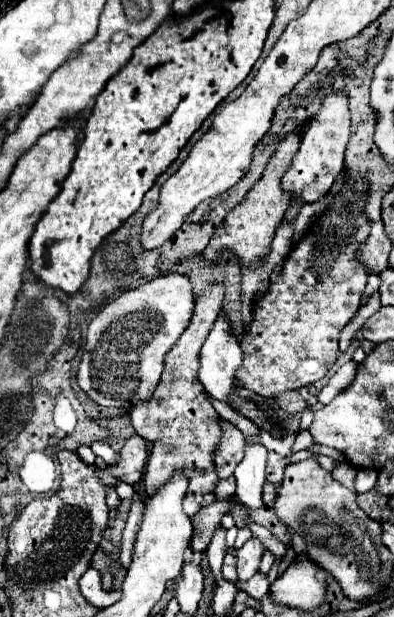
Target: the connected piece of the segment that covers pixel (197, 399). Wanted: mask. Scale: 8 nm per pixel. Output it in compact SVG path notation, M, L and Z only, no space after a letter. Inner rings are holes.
M214 285L202 291L190 325L166 355L164 373L160 377L160 383L156 385L156 391L152 393L152 399L148 399L148 403L132 407L130 411L136 433L152 445L144 475L146 495L152 495L152 491L160 491L160 487L168 483L172 473L176 475L176 471L184 471L190 483L188 495L184 495L184 511L188 517L200 511L202 497L206 493L214 493L220 483L216 475L216 463L212 463L212 455L216 455L216 443L220 443L220 417L212 407L212 399L204 391L204 385L198 381L198 369L200 347L204 345L204 339L208 337L208 331L212 329L212 323L220 313L222 299L222 285Z

